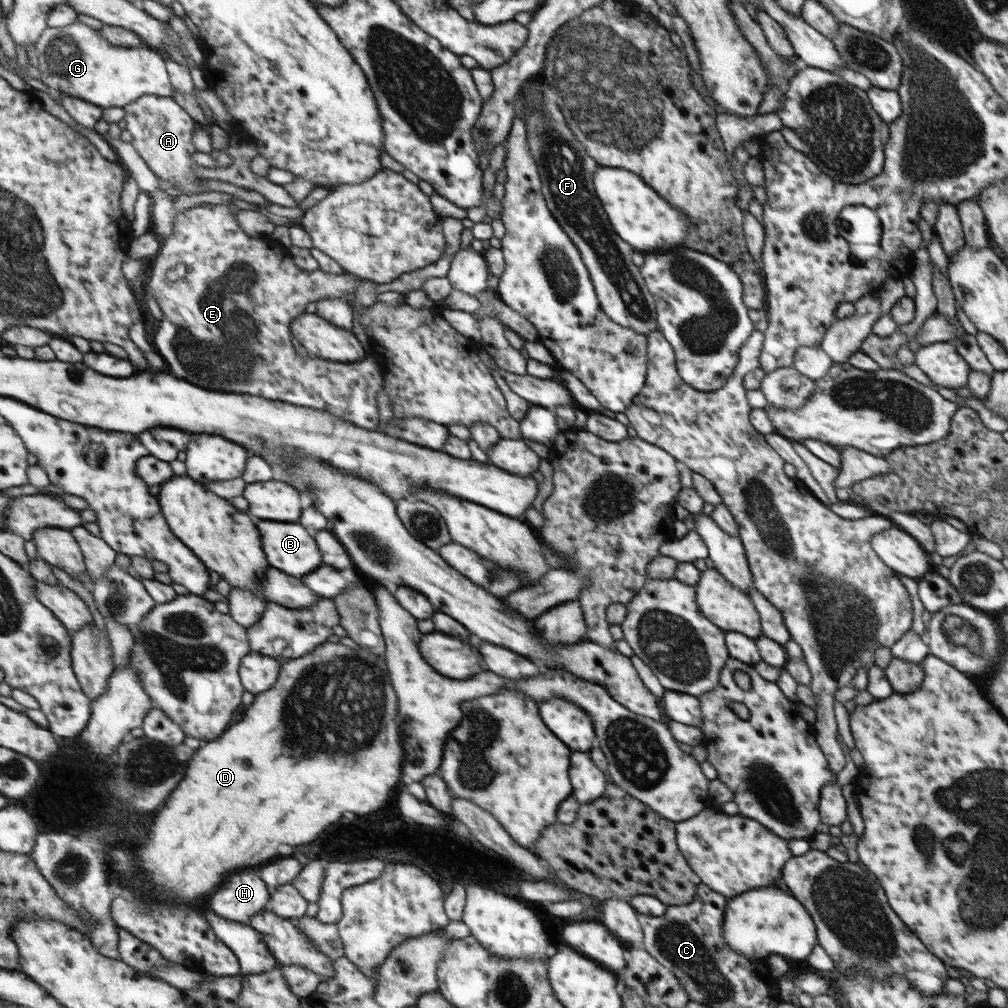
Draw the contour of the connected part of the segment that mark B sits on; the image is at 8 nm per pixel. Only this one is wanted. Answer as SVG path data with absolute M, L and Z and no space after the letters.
M262 520L258 524L262 528L262 538L266 544L266 554L272 566L282 568L284 572L290 572L292 576L302 579L322 566L322 552L316 542L316 538L302 526L302 524L288 524L288 522L274 522L274 520Z

